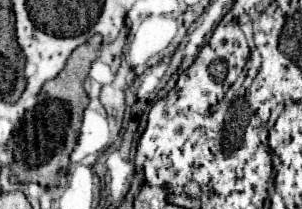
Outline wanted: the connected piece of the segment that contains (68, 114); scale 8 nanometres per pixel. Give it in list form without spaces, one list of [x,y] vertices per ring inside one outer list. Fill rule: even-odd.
[[[94,34],[86,44],[78,46],[64,70],[46,82],[38,94],[38,106],[24,116],[24,138],[26,138],[26,160],[16,162],[16,178],[20,182],[38,182],[42,186],[56,186],[60,178],[68,170],[70,162],[70,152],[74,150],[74,144],[78,140],[78,130],[80,130],[80,120],[82,112],[86,108],[88,96],[84,92],[84,80],[88,76],[90,64],[96,60],[98,50],[102,44],[102,36]]]

